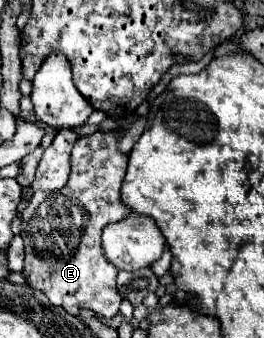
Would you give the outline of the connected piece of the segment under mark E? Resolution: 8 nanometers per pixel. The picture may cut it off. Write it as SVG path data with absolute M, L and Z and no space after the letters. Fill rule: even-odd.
M112 129L80 137L74 145L74 173L68 185L60 191L36 191L22 211L20 235L26 245L24 273L28 275L28 285L42 291L52 305L64 307L70 315L78 315L82 307L88 307L112 318L123 300L116 287L118 269L106 259L102 247L102 229L130 213L120 197L128 165L128 153L118 149L122 135L122 129Z

